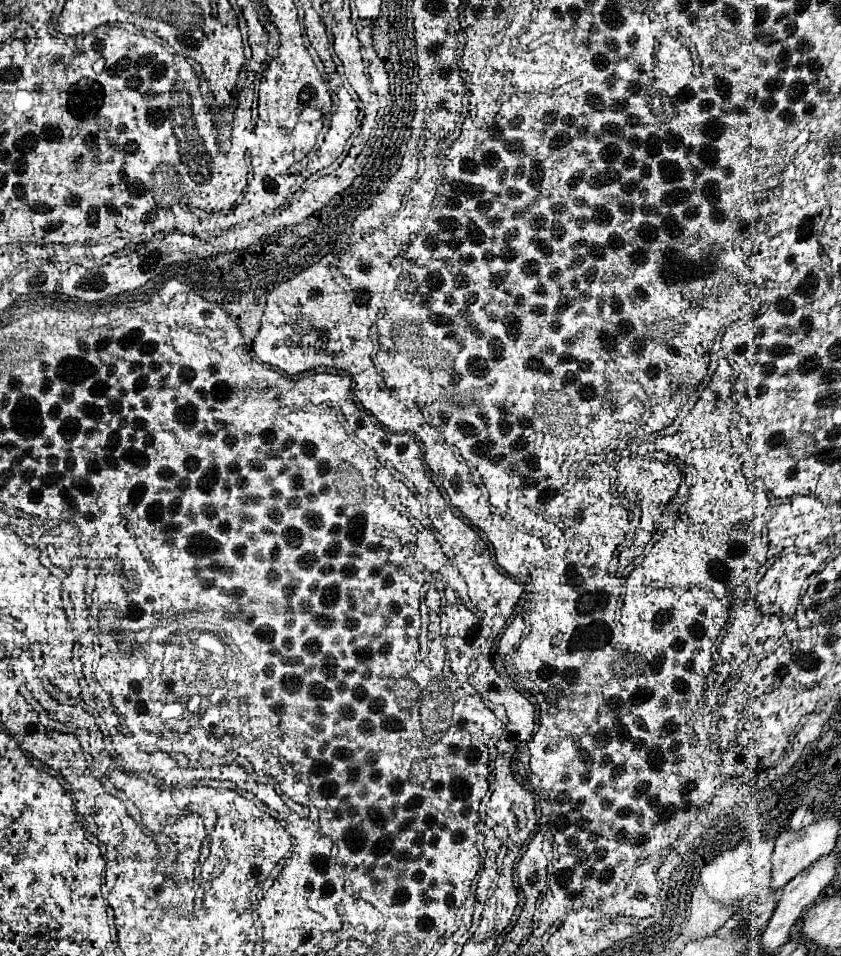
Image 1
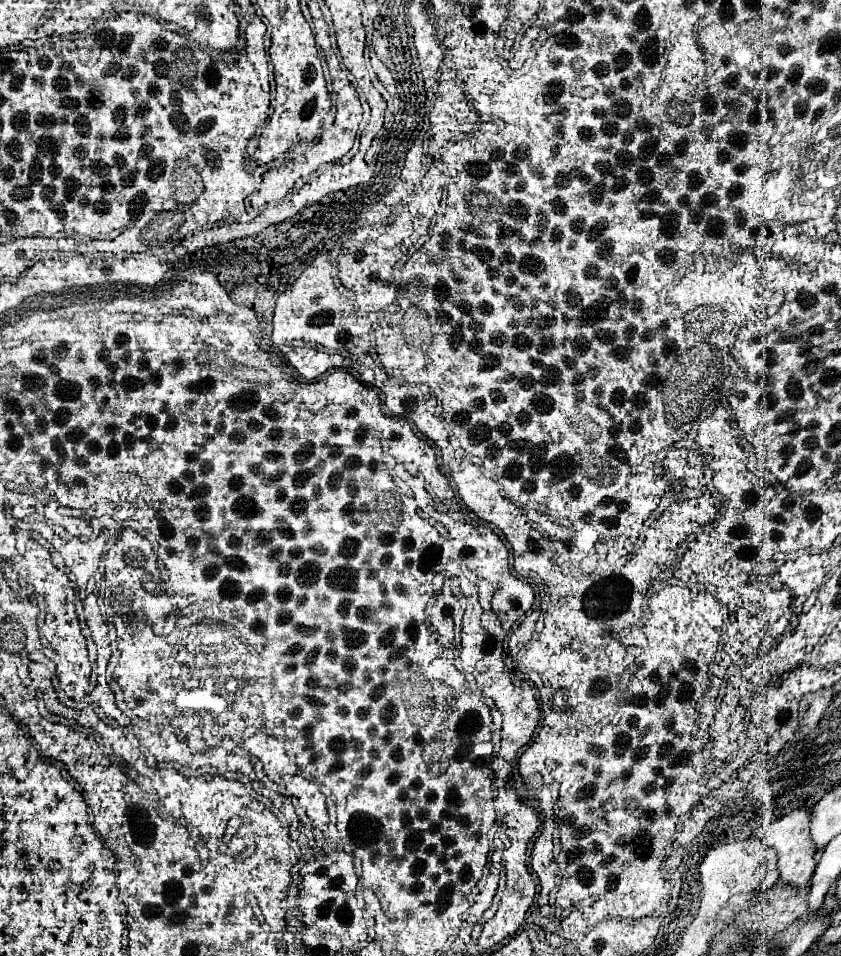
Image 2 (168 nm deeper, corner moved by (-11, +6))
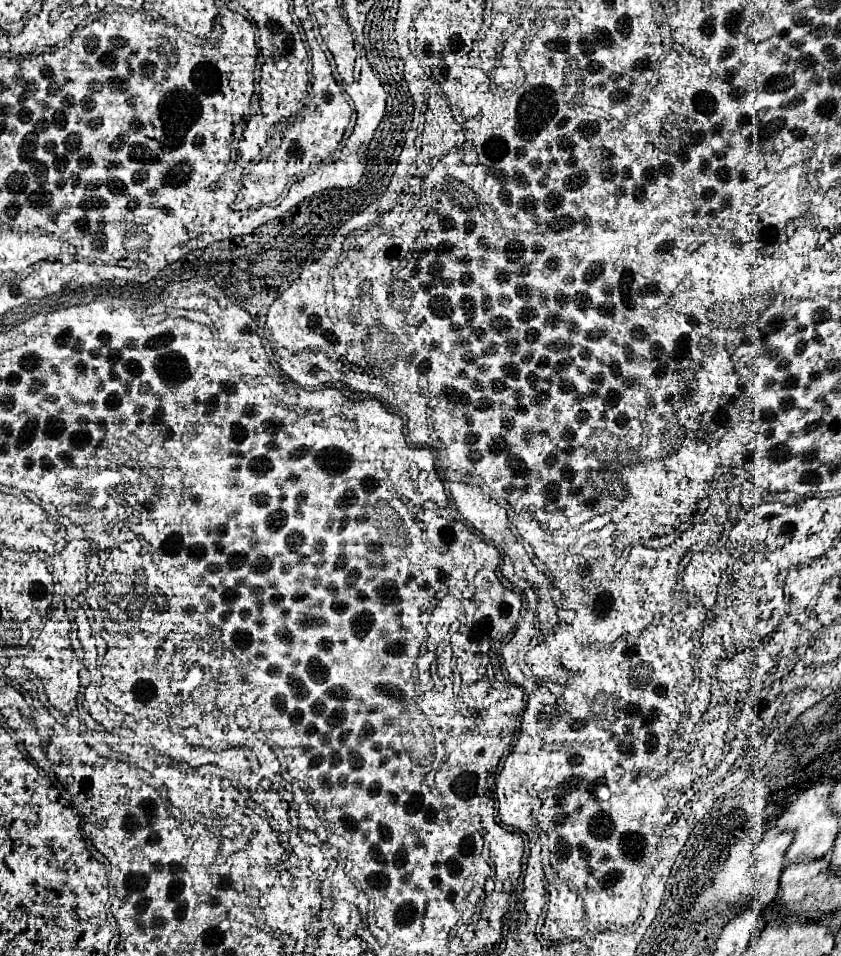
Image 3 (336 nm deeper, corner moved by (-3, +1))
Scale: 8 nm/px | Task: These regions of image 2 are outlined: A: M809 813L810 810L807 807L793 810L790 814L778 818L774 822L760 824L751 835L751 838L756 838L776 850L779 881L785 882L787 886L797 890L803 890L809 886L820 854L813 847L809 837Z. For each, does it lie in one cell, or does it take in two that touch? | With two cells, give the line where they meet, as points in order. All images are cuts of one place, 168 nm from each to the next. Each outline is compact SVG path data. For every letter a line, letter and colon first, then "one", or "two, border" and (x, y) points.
A: one

